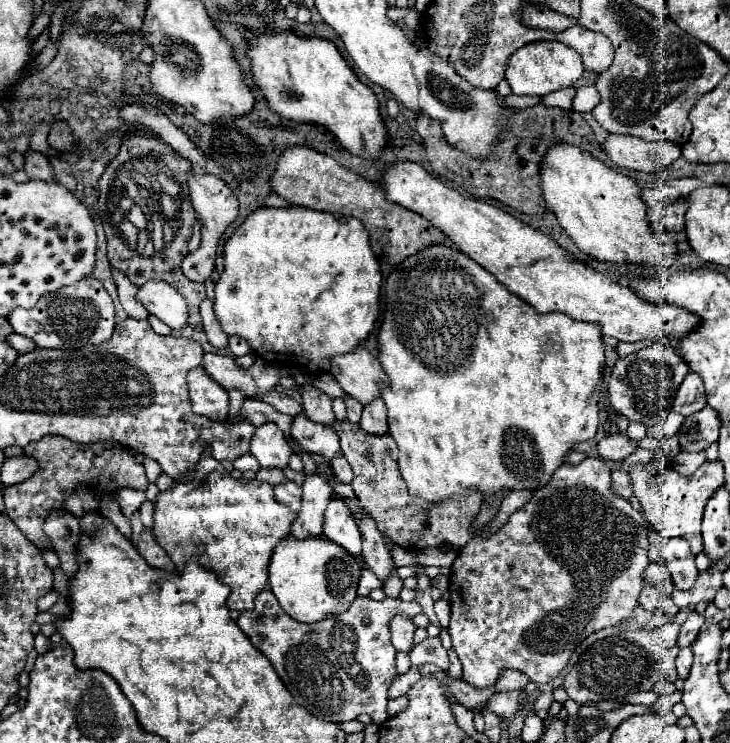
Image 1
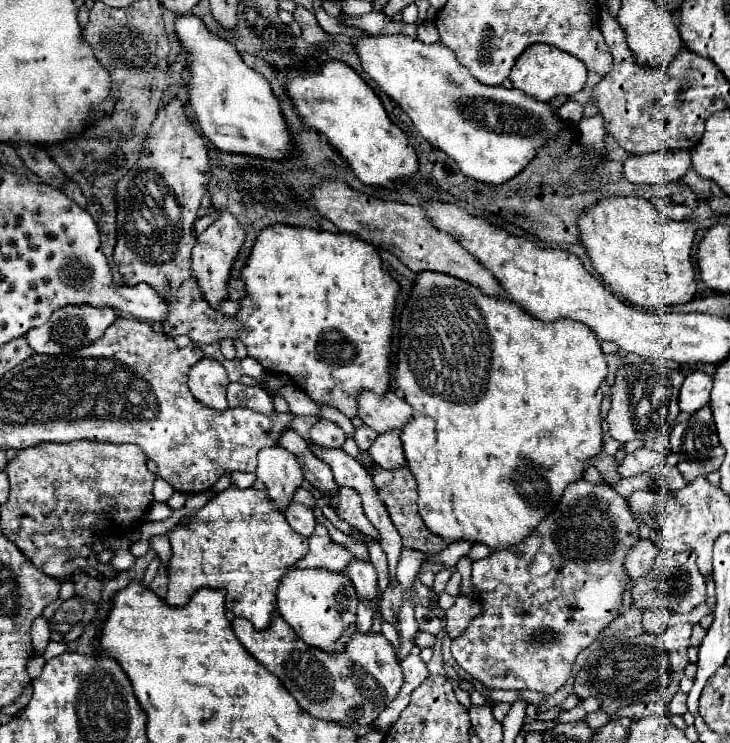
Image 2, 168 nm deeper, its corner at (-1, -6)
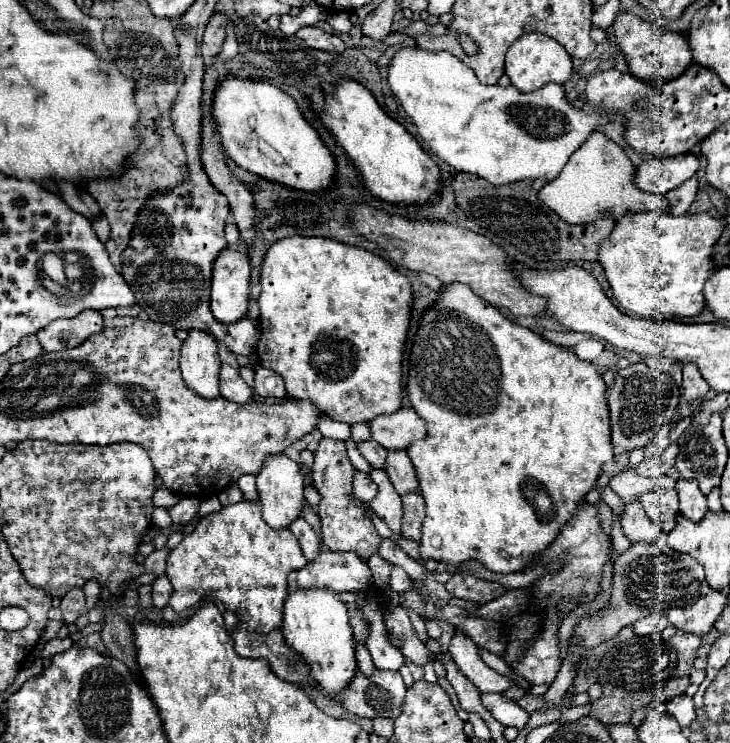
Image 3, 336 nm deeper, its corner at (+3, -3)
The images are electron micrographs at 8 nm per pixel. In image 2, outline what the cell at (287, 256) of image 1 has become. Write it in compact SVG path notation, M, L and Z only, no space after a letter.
M274 224L274 228L264 228L258 238L254 240L254 246L250 250L250 256L246 258L246 264L240 272L240 280L244 282L244 290L246 296L240 298L240 310L236 312L236 320L242 326L238 330L238 338L246 344L248 348L248 356L256 358L268 372L276 372L276 374L290 374L294 378L294 384L304 390L312 400L320 402L320 404L330 404L338 410L342 410L348 418L358 416L356 412L356 396L362 388L376 392L378 396L382 396L388 390L388 382L390 382L390 344L392 344L392 316L394 316L394 306L396 306L396 296L398 296L398 282L388 274L388 270L384 270L382 266L382 258L378 254L378 250L352 236L352 234L336 234L336 232L328 232L328 230L314 230L314 228L286 228L286 224Z

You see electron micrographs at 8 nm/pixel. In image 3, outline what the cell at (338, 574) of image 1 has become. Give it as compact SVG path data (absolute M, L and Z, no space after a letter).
M324 589L294 591L284 603L282 633L286 643L302 657L310 669L312 681L324 695L340 695L356 675L356 657L352 629L348 623L348 609L336 593Z

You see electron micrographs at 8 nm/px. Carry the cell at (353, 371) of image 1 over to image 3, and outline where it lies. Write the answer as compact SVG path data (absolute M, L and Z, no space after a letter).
M402 407L392 415L380 415L370 421L372 439L388 451L408 449L412 441L426 437L426 421L412 409Z

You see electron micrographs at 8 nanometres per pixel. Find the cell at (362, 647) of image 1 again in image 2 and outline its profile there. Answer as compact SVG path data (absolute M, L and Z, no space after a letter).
M278 612L272 614L272 622L266 630L256 630L244 618L236 618L232 628L244 648L272 674L276 674L296 698L300 708L314 718L344 726L374 724L402 686L400 662L396 660L394 648L382 632L362 632L356 628L342 652L322 652L320 648L310 648L300 636L296 636L290 624L286 624Z

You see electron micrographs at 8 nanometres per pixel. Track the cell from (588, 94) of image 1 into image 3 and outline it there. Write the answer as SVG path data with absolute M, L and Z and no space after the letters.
M600 131L592 133L586 139L586 143L570 155L560 175L540 189L538 199L550 211L558 213L562 221L570 225L596 221L596 217L600 215L610 215L614 221L618 221L622 213L632 213L632 211L666 213L668 211L666 199L644 193L634 185L634 165L630 163L626 153Z

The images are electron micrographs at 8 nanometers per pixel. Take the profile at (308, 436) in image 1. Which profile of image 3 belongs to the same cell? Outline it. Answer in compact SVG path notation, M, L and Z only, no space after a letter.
M356 471L354 473L354 495L364 501L364 503L370 503L378 493L378 487L372 483L372 479L366 475L366 473L360 473Z

